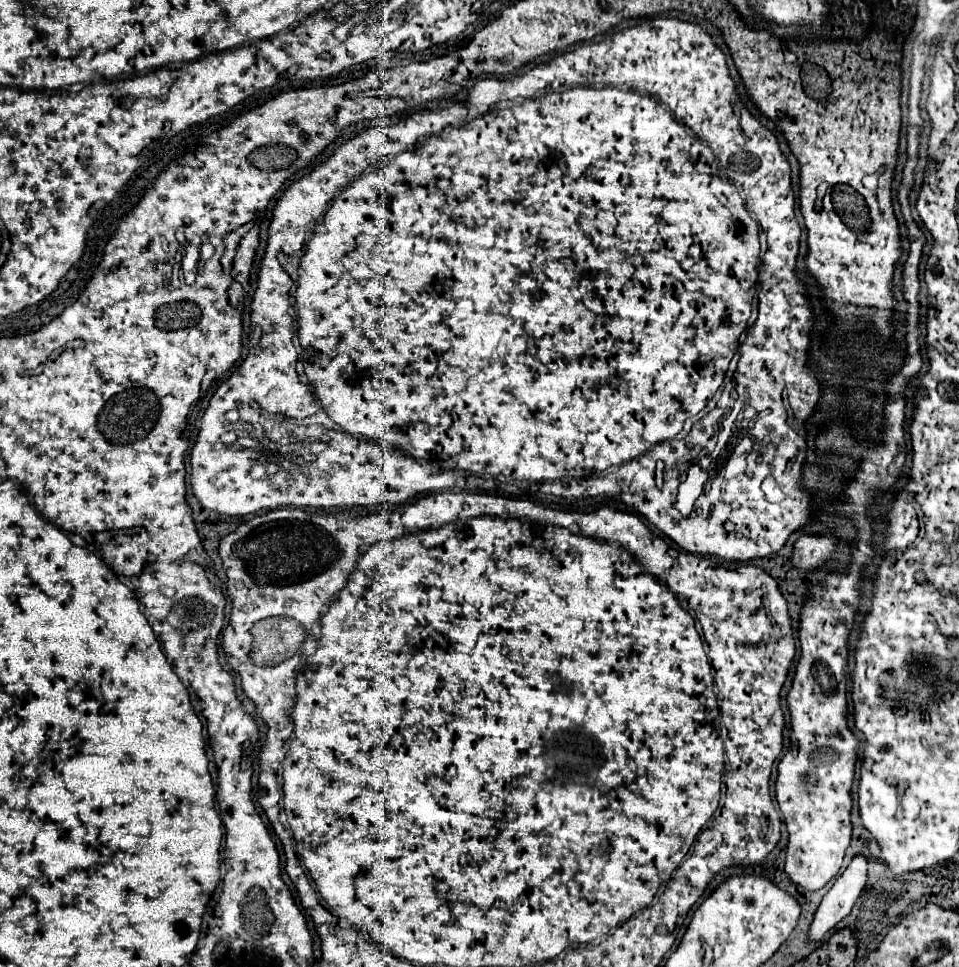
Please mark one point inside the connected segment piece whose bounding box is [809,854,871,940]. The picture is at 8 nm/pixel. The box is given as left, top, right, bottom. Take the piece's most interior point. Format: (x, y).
(839, 901)

